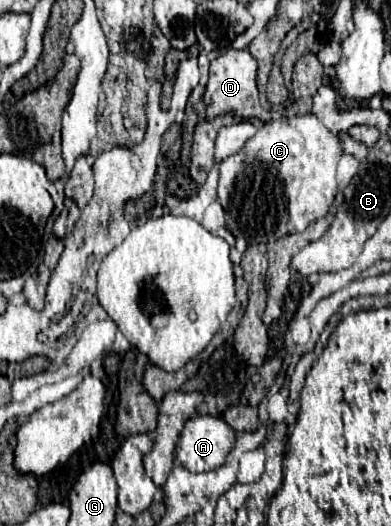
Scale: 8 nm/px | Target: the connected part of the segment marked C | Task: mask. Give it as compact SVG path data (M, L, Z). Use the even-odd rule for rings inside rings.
M313 113L265 123L239 153L219 165L219 201L225 209L227 229L235 237L243 233L249 243L275 243L285 235L303 231L311 221L325 217L337 193L335 169L341 155L343 147L339 135L329 131Z

